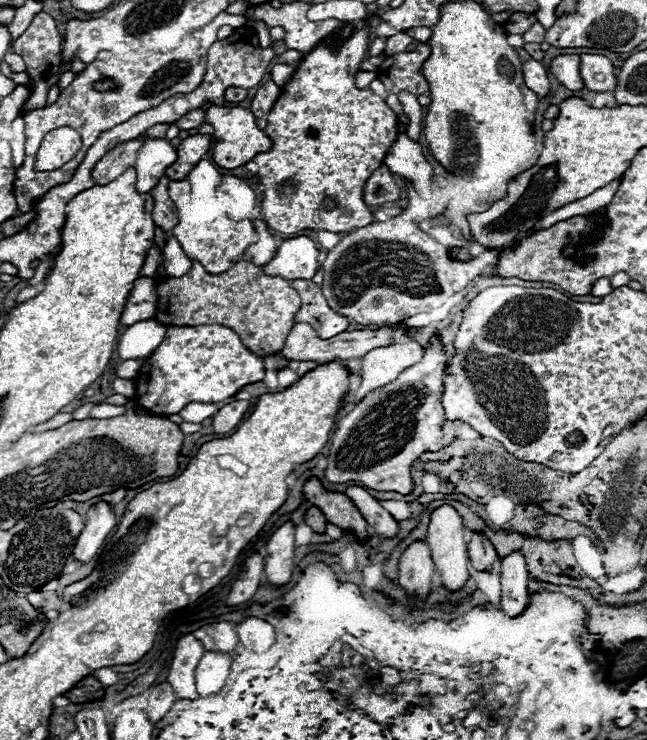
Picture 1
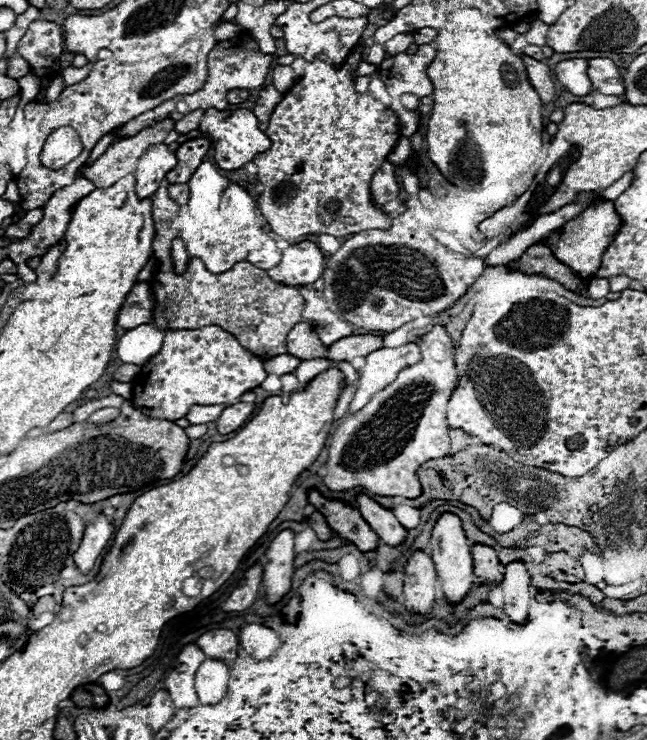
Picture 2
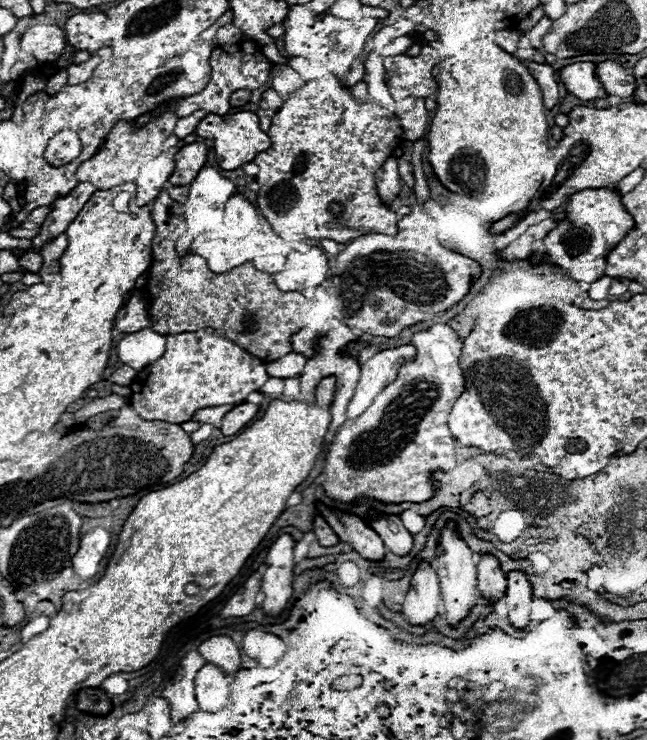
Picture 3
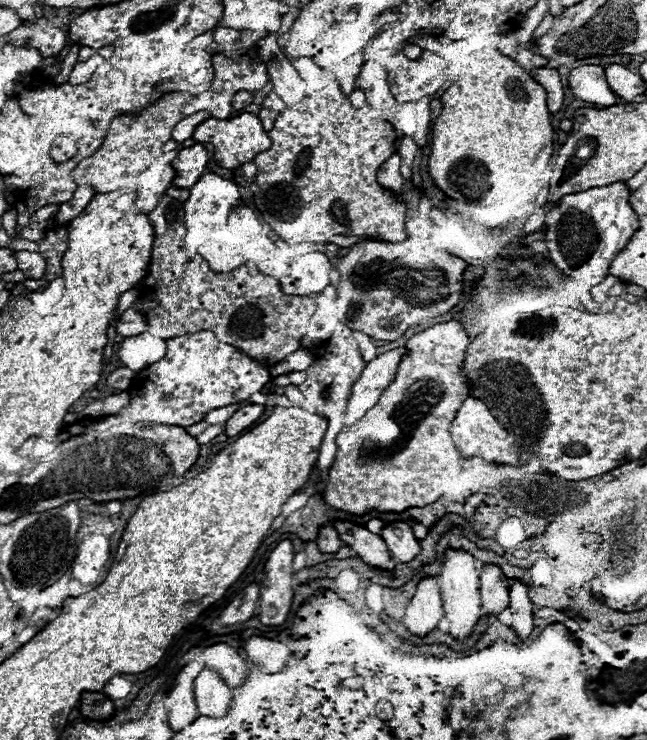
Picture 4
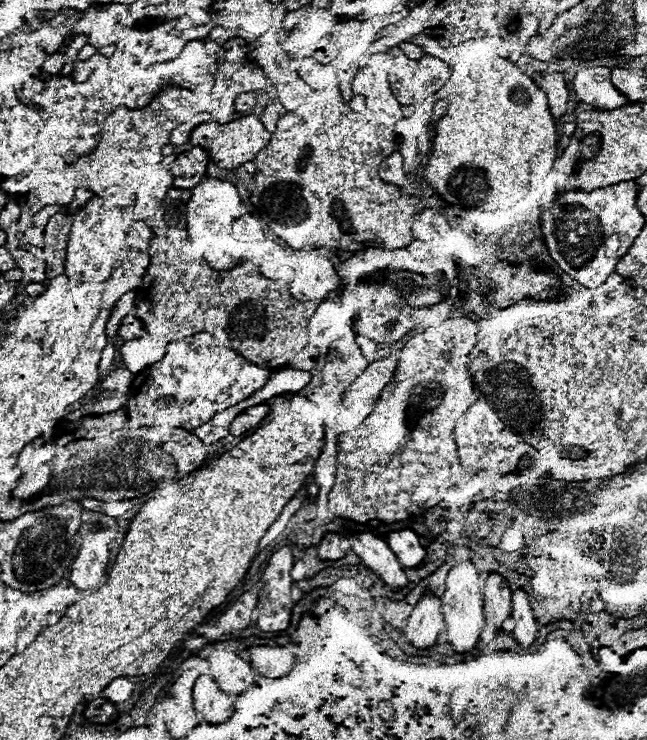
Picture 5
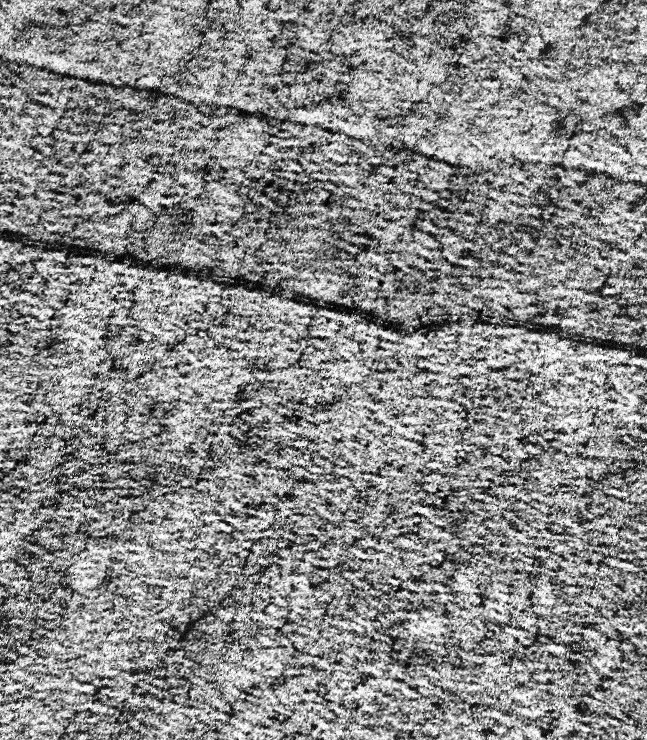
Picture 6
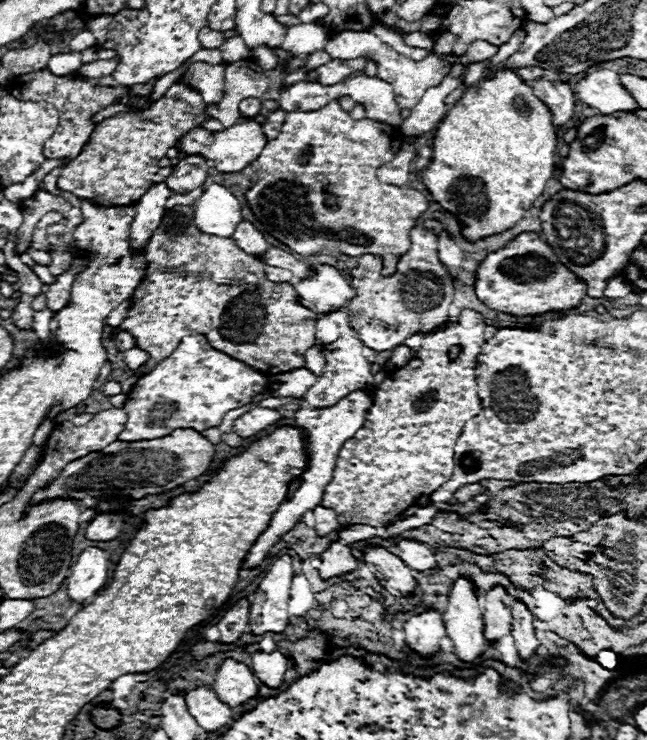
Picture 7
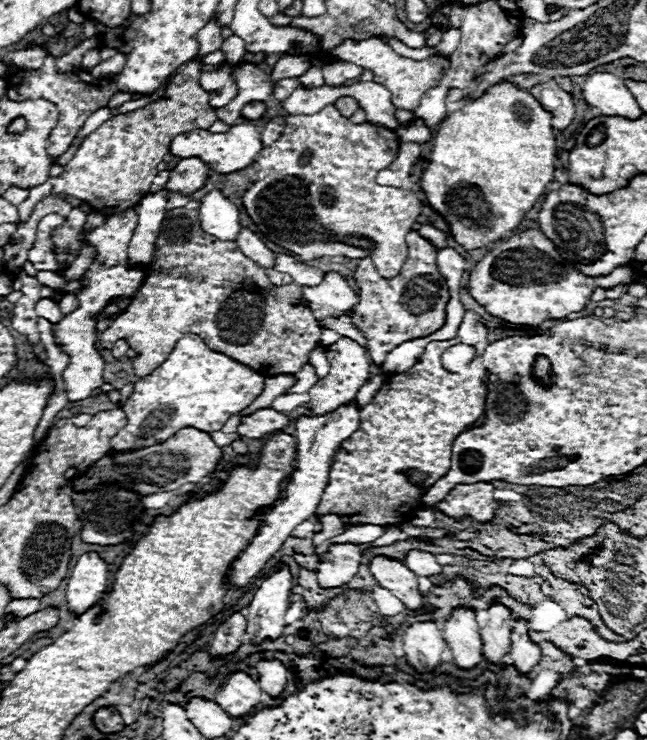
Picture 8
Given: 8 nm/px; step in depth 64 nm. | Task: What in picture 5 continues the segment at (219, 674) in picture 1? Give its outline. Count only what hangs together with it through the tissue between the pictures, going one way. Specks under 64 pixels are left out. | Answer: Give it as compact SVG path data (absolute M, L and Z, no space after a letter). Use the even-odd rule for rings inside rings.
M208 674L198 676L198 680L194 682L192 700L196 712L208 722L222 722L232 714L234 696L220 690Z

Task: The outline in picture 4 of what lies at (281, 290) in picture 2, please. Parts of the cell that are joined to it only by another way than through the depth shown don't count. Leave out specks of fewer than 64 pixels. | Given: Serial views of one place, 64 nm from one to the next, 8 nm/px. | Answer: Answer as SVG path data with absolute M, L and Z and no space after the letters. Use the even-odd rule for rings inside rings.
M168 194L160 198L156 210L148 214L154 226L154 244L152 244L152 258L148 272L144 276L144 284L138 290L136 306L142 310L148 322L148 332L160 338L174 338L184 336L200 330L212 330L220 342L236 346L246 356L266 362L266 366L274 366L276 362L284 360L288 354L300 348L300 338L304 336L308 318L316 310L316 302L310 296L288 296L280 290L276 278L258 272L252 262L246 262L234 270L234 274L196 274L196 260L188 258L182 248L182 238L186 234L184 228L184 210L182 204Z

